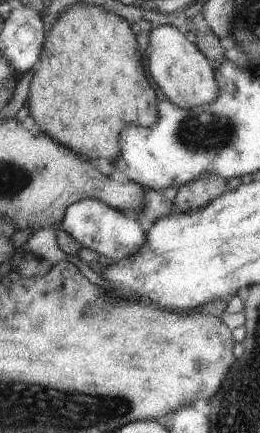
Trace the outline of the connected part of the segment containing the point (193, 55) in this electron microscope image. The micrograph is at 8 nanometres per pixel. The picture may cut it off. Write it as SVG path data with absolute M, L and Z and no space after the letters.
M174 25L159 26L152 35L150 68L153 78L174 104L182 108L214 103L221 95L222 86L217 79L217 69L205 52Z

